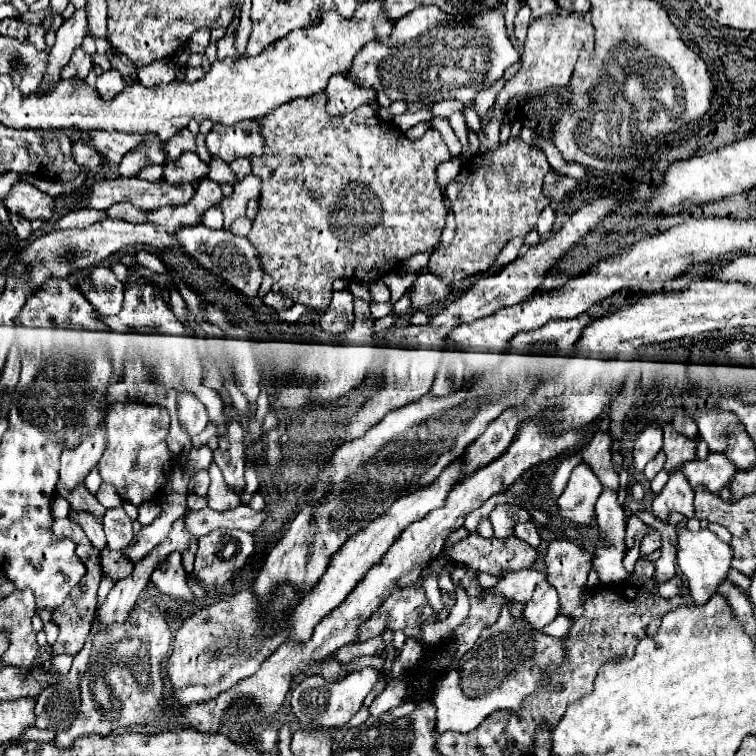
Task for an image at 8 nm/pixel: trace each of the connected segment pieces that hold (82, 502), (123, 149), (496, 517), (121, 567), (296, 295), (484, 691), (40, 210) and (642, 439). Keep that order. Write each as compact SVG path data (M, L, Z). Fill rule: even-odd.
M81 484L79 488L75 488L73 492L65 494L65 498L69 500L73 512L89 512L89 514L93 514L99 522L103 522L103 516L105 516L107 510L97 502L95 496L91 496L91 494L85 490L83 484Z
M93 130L93 132L89 132L89 136L91 136L95 150L111 164L119 164L127 152L137 150L141 144L145 144L145 136L141 136L141 134Z
M501 504L501 506L497 506L497 508L491 512L491 516L489 516L497 538L507 538L509 534L513 534L515 524L527 522L529 518L531 518L529 512L525 512L523 508L515 506L515 504Z
M105 548L105 554L101 554L101 567L103 578L111 578L115 583L121 578L129 576L129 572L133 572L133 564L125 562L121 552L113 552L109 548Z
M317 94L317 96L309 96L309 98L297 98L297 100L291 100L289 104L281 104L279 108L275 108L273 112L269 112L269 116L265 116L261 120L261 132L265 138L265 152L263 156L253 156L249 158L251 160L251 174L259 176L261 178L261 200L259 200L259 212L253 220L253 228L251 232L247 234L247 240L257 248L259 252L259 258L261 258L261 264L263 264L263 270L273 278L273 292L279 292L279 294L285 294L287 298L291 298L293 302L299 302L299 304L305 304L309 308L317 308L321 312L327 310L329 306L329 300L331 300L331 284L335 278L343 278L343 280L359 280L359 282L373 282L373 280L379 280L383 278L387 272L393 272L397 270L409 256L417 254L417 252L429 252L429 250L435 250L439 244L441 244L441 234L445 230L445 218L447 218L447 208L445 208L445 202L443 202L443 194L441 194L441 188L437 186L437 166L441 162L447 162L451 160L451 152L447 150L447 144L443 142L441 134L437 130L427 130L425 136L421 140L409 140L399 128L395 128L391 122L385 122L381 120L367 104L355 108L353 112L345 114L345 116L337 116L337 118L331 118L327 112L325 112L325 104L323 104L323 96L325 94ZM355 214L381 214L381 222L361 234L359 238L353 238L353 240L343 240L343 226L355 226Z
M501 608L501 616L499 620L489 626L487 630L481 632L477 644L473 646L471 652L467 652L461 660L459 660L459 666L457 668L451 668L445 676L441 676L437 680L437 690L435 690L435 696L433 696L433 702L437 706L437 726L435 726L435 732L441 734L441 732L471 732L473 728L477 728L483 718L487 718L489 714L497 712L497 710L521 710L523 708L523 702L529 694L533 694L539 684L541 684L541 678L547 676L545 668L549 664L561 664L565 658L565 648L563 648L563 638L553 638L553 636L545 636L541 630L535 630L535 628L529 628L529 624L525 622L525 618L521 620L513 620L511 614L509 614L509 608Z
M17 184L3 202L9 212L19 214L27 220L49 220L55 208L55 200L45 192L39 192L33 184Z
M651 424L651 426L643 428L643 432L637 436L635 448L633 448L633 466L635 466L635 470L643 472L647 462L653 460L659 454L661 448L663 448L661 426Z

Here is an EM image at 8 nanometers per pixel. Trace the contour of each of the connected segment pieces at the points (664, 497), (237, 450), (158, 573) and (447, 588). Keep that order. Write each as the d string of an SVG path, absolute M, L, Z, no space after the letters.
M675 472L669 476L669 482L665 484L665 488L661 490L659 496L655 496L653 500L653 514L667 524L669 514L679 512L685 518L695 516L693 510L693 490L689 486L689 482L685 480L685 476L681 472Z
M231 420L227 426L227 436L219 440L219 448L213 452L213 462L221 468L225 484L231 492L243 494L245 490L245 462L243 462L243 438L245 430L239 420Z
M173 552L167 556L165 568L153 570L151 582L155 584L155 588L161 594L171 596L179 602L193 602L195 600L195 596L187 584L187 572L181 566L181 554L179 552Z
M447 567L443 568L443 570L441 571L441 573L438 577L438 585L439 585L439 588L441 591L447 592L448 594L455 595L456 587L454 586L451 578L449 576Z

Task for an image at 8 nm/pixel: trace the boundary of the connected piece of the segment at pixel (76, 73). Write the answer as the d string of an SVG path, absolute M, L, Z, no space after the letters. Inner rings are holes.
M80 46L74 50L69 64L61 70L61 78L67 80L69 78L81 78L81 80L85 80L92 67L92 57L86 55Z

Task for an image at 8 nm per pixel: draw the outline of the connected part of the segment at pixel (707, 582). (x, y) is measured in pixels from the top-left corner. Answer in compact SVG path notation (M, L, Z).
M679 530L679 552L677 552L677 564L687 580L689 594L697 606L707 604L707 600L717 594L717 588L721 582L727 580L727 574L731 570L733 550L729 544L723 544L711 530Z

